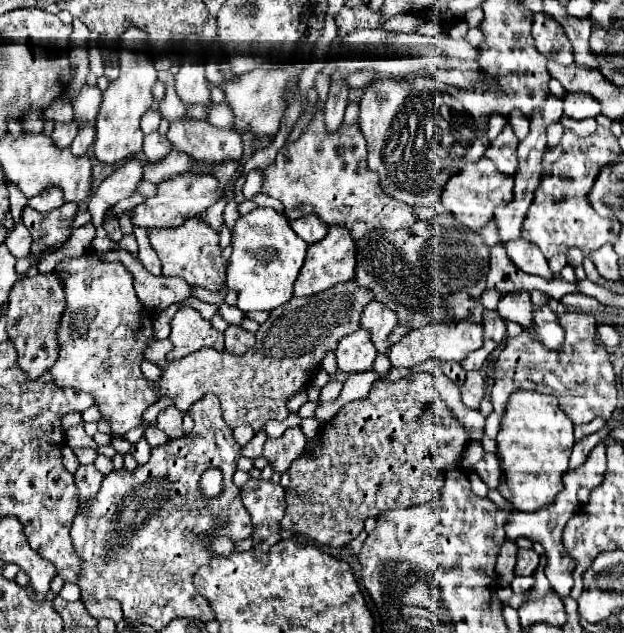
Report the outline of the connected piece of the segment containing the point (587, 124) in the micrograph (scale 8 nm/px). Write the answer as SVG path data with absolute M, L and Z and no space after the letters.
M562 117L562 123L566 129L572 129L576 135L592 135L596 131L596 121L594 119L582 119L582 121L574 121L568 117Z

